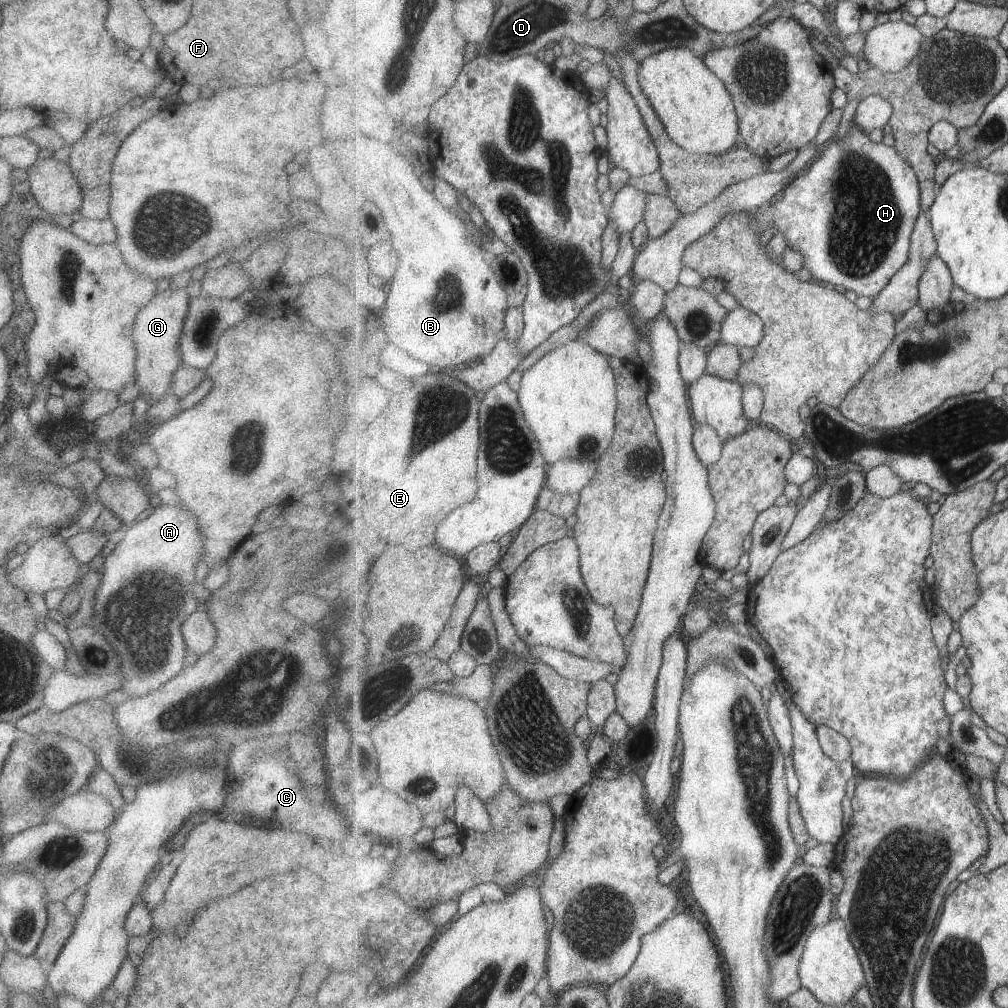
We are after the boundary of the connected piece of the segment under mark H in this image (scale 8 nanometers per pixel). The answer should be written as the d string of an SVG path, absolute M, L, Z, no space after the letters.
M852 122L849 129L847 129L843 138L838 138L833 135L822 148L819 149L818 154L813 159L811 164L808 164L801 173L798 173L795 178L784 190L781 199L774 204L767 203L762 205L754 213L750 214L750 226L752 230L761 235L767 228L775 228L777 233L781 233L787 240L786 247L793 248L798 251L802 256L799 256L802 267L807 269L811 274L811 280L831 284L839 288L839 290L854 291L857 296L877 296L891 283L891 280L898 274L903 266L907 265L910 260L911 246L913 243L912 237L917 225L918 219L922 214L922 188L918 180L918 175L911 167L906 159L902 158L902 155L894 148L885 146L883 142L875 144L869 134L866 134L861 128Z

